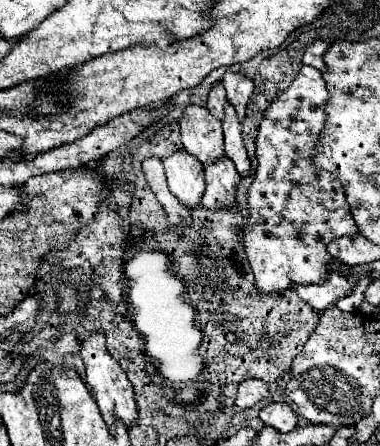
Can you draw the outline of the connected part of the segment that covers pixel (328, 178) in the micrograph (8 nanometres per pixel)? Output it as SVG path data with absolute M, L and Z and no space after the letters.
M302 65L298 77L266 109L260 123L256 139L258 167L248 191L250 215L242 237L250 237L250 253L246 255L262 293L290 289L300 283L326 283L332 273L350 275L344 263L328 255L326 245L336 237L356 235L358 227L348 211L342 183L312 163L316 135L326 122L326 103L328 89L322 73Z

